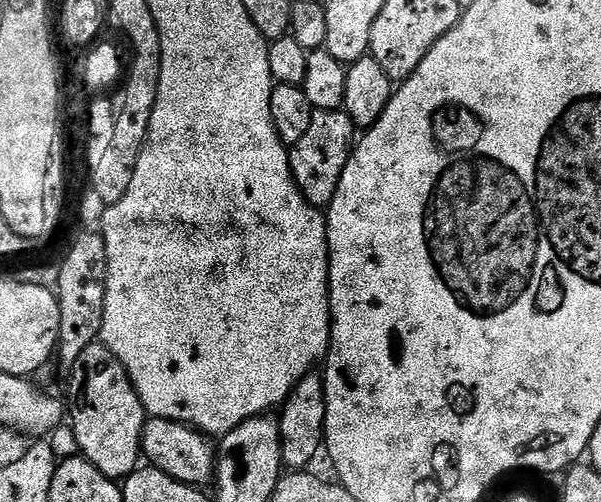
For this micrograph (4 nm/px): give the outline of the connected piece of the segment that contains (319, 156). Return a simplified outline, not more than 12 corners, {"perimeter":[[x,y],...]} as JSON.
{"perimeter":[[344,110],[314,111],[289,165],[324,209],[355,147]]}

